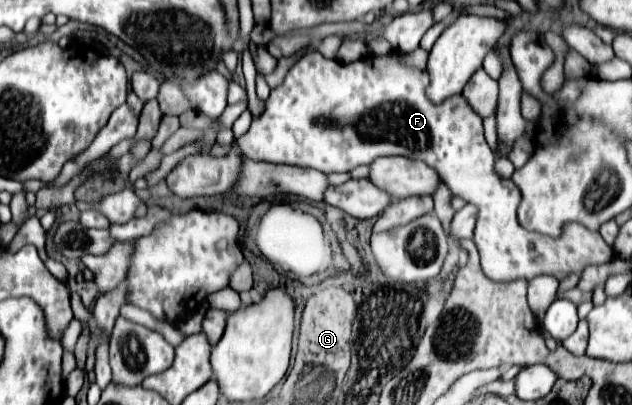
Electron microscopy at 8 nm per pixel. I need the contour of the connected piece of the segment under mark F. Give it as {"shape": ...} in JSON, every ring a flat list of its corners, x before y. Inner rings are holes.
{"shape":[[319,51,307,53,305,57,301,57,285,75,283,83,275,89,271,89,269,99,265,101,265,109,263,113,253,119,249,131,237,139,239,147,243,149,243,155,253,159,253,161,267,161,267,163,277,163,277,165,299,165,299,167,311,167,311,169,319,169,323,173,345,173,351,171,359,165,371,165,377,157,385,157,385,155,403,155,403,157,413,157,419,161,425,161,427,165,431,165,433,169,439,171,443,183,451,189,451,193,455,197,461,197,463,201,471,203,477,207,477,227,475,227,475,245,479,249,481,255,481,267,483,273,493,279,493,281,513,281,513,279,533,279,537,275,553,275,557,279,563,279,565,275,577,271,581,273,587,265,603,265,607,261,613,259,613,249,603,241,603,237,599,233,591,233,589,229,583,229,581,225,567,225,567,233,563,233,563,237,559,237,559,241,551,241,551,237,539,237,539,233,525,233,525,229,517,223,517,207,521,203,521,195,517,195,517,187,513,185,511,179,503,179,497,175,495,171,495,155,491,153,485,137,483,137,483,123,481,117,467,105,467,101,463,101,463,97,451,97,447,101,443,101,443,105,435,105,431,101,427,101,425,89,427,89,427,71,417,71,411,67,405,67,401,63,397,63,393,57,383,55,383,57,367,57,363,61,353,61,353,63,341,63,335,59,327,59,323,57]]}

